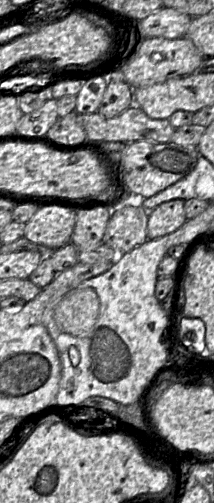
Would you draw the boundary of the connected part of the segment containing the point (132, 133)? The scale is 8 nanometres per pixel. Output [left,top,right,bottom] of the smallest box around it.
[78,105,175,143]

